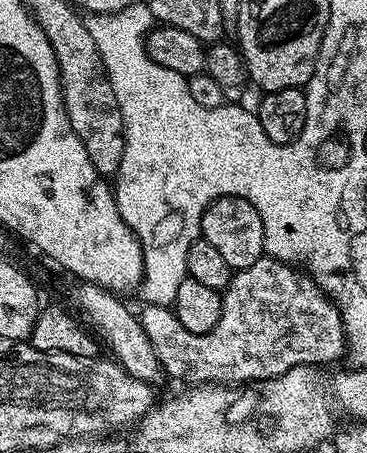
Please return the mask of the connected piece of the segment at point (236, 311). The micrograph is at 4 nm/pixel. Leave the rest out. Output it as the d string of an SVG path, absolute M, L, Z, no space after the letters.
M262 257L255 261L255 265L240 268L221 296L221 312L215 329L202 335L187 333L187 329L179 325L170 308L152 305L142 308L142 311L139 311L141 325L147 341L151 341L151 349L155 349L155 357L159 357L162 372L168 378L170 375L173 379L186 379L186 384L189 385L257 383L261 379L279 377L287 373L287 369L295 369L304 363L333 363L347 351L345 326L333 300L304 270L298 269L294 264L284 263L282 259Z

